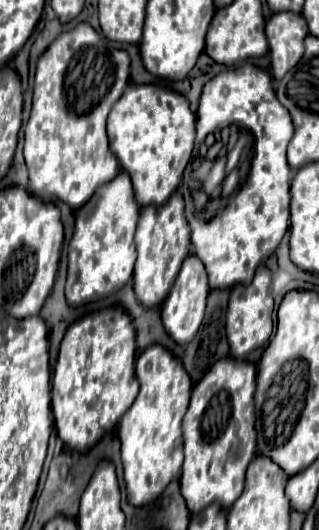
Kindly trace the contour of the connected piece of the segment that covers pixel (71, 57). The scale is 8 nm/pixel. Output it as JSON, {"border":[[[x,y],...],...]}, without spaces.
{"border":[[[81,23],[77,25],[73,31],[67,31],[67,33],[61,33],[51,45],[49,49],[39,57],[39,63],[37,63],[37,71],[35,71],[35,85],[33,85],[33,109],[31,109],[31,115],[29,115],[29,121],[25,125],[25,147],[23,147],[23,155],[25,155],[25,163],[27,163],[27,169],[29,169],[29,193],[43,199],[45,201],[45,195],[51,195],[51,197],[57,197],[59,201],[67,203],[71,209],[79,209],[83,207],[95,193],[95,189],[103,183],[109,183],[111,179],[115,179],[115,175],[119,173],[119,163],[117,159],[111,155],[109,151],[109,141],[107,141],[107,133],[105,133],[105,125],[107,125],[107,115],[111,111],[111,107],[119,101],[119,97],[123,95],[125,87],[129,85],[129,55],[127,51],[123,49],[117,49],[113,47],[109,41],[105,41],[89,23]]]}

